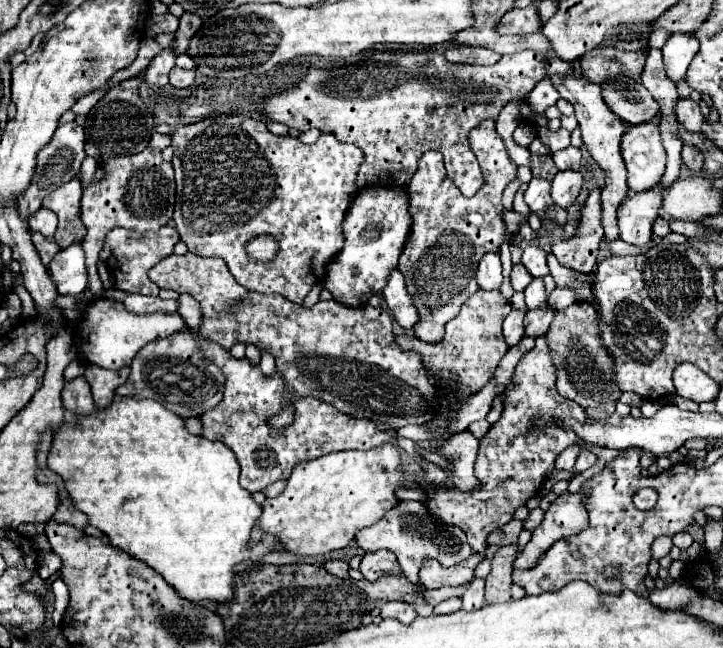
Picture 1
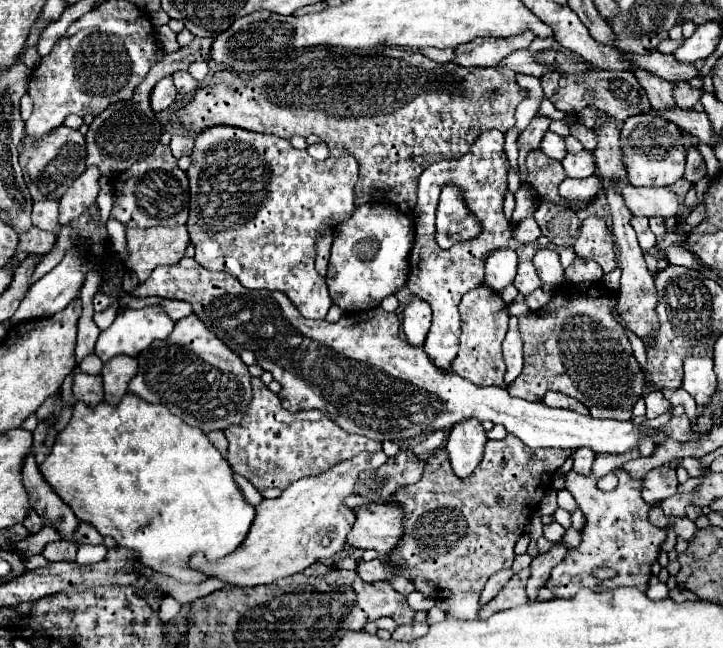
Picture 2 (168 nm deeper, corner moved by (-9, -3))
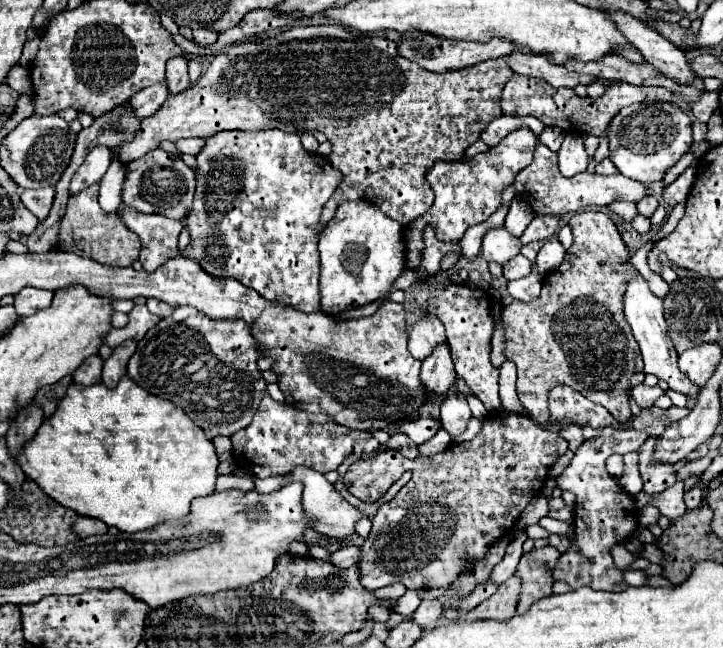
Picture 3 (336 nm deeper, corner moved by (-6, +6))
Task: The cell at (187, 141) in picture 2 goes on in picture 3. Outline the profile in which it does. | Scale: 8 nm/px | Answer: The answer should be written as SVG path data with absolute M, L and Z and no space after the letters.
M182 138L180 142L174 142L174 144L176 144L180 154L194 154L196 156L202 150L204 140L200 140L200 138Z

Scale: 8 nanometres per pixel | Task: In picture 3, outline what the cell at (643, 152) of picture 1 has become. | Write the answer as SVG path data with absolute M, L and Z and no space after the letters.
M640 102L622 108L608 126L610 160L620 174L652 184L662 180L664 174L680 160L692 144L692 120L674 102Z

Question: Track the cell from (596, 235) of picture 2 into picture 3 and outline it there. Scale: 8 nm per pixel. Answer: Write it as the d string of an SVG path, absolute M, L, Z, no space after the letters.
M586 210L586 212L574 214L568 224L570 224L572 234L574 234L574 244L572 244L570 250L566 252L566 258L564 258L564 262L560 264L560 268L544 278L542 294L540 294L536 300L532 300L532 302L518 302L518 300L514 300L512 304L508 304L508 306L502 308L502 318L504 318L504 322L506 322L506 350L504 350L504 354L506 354L506 358L512 360L512 362L516 364L516 368L518 368L518 398L520 398L522 406L524 406L532 416L538 416L540 422L544 422L544 420L548 418L548 392L550 392L550 388L556 386L556 384L564 384L564 386L570 386L570 388L578 390L578 392L584 394L588 400L592 400L592 402L596 402L596 404L602 404L620 424L624 424L624 422L632 416L632 414L630 414L630 390L632 390L630 378L634 376L636 370L642 370L642 358L640 358L638 344L636 344L634 338L630 338L630 326L628 326L626 320L622 318L622 296L624 296L624 292L626 292L626 280L630 278L630 274L634 272L634 268L632 268L632 264L626 264L626 260L630 258L630 254L628 254L628 250L626 250L626 246L624 246L624 242L622 242L622 238L620 238L620 232L618 232L616 224L610 220L608 214L604 214L604 212L594 212L594 210Z

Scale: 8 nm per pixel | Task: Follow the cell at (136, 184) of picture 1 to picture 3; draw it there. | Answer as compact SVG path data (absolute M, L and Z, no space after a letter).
M162 148L150 150L144 158L132 160L126 166L126 178L122 184L122 202L144 214L164 214L174 220L184 220L192 210L192 196L196 188L194 170L188 168L180 156L168 154Z

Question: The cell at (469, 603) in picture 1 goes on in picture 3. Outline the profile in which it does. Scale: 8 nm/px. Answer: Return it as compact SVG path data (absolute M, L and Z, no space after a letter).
M526 536L518 538L518 540L512 540L508 550L506 550L506 556L502 558L502 562L498 562L490 574L490 580L494 584L502 584L508 576L512 576L518 568L518 562L520 562L520 556L522 556L522 542L526 540Z

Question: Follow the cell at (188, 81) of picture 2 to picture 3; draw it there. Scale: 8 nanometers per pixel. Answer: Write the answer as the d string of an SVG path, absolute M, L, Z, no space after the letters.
M176 56L176 58L168 60L168 64L166 64L166 86L168 86L170 94L178 94L190 86L186 62L188 62L188 58L184 58L184 56Z

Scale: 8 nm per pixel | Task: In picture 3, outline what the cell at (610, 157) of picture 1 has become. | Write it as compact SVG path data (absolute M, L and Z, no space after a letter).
M636 272L628 280L628 286L626 286L626 294L624 294L624 302L622 304L624 304L626 322L630 324L632 334L636 338L636 342L640 346L640 352L642 352L642 358L644 358L644 372L646 374L654 374L656 378L664 380L670 390L676 390L676 392L682 392L686 396L696 398L700 386L692 384L680 372L680 368L678 368L678 354L676 354L676 350L672 346L672 340L668 336L668 326L666 326L664 310L662 310L662 298L658 298L656 294L652 294L648 282L642 278L640 272Z

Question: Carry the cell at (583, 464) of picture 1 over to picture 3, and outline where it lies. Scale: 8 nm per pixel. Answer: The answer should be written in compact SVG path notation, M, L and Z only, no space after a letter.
M546 426L544 429L552 432L557 431L559 435L568 442L568 446L570 446L570 450L572 450L572 452L576 452L576 450L578 450L578 446L584 442L582 428L580 428L580 426L568 426L568 428L564 428L560 431L558 431L555 426Z

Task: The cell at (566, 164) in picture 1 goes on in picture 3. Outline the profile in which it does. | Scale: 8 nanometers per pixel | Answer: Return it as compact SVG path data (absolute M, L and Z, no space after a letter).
M566 134L558 150L558 168L564 176L576 176L588 168L588 154L580 134Z

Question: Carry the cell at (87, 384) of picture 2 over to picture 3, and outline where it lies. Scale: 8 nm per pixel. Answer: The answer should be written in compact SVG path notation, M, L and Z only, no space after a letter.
M92 356L92 358L86 358L82 362L82 366L74 372L74 382L80 384L80 386L92 386L92 384L98 384L100 382L100 372L102 372L102 360L100 356Z

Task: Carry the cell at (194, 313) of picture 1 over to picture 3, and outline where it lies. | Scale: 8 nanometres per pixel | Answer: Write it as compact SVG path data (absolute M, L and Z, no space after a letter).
M148 298L146 306L148 306L148 310L150 310L152 314L156 314L156 316L160 316L160 318L166 318L166 316L170 316L170 314L174 312L174 306L168 306L168 304L164 304L164 302L156 300L156 298Z

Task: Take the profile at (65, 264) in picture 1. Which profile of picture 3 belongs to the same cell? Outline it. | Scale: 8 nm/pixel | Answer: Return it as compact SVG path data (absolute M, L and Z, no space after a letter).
M26 286L24 290L20 290L16 294L16 300L14 300L16 314L18 316L30 316L36 310L44 310L52 304L52 296L54 296L52 290L40 290L40 288Z

